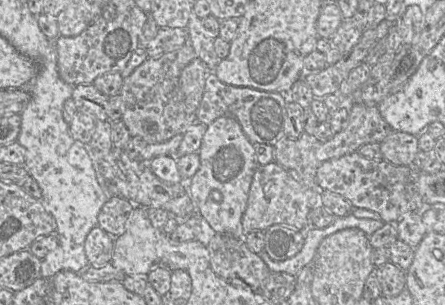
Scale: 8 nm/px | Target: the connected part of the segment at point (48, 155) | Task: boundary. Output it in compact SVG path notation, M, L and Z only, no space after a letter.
M51 54L51 73L43 73L40 68L30 85L30 100L19 114L21 123L17 142L25 149L23 166L27 174L32 176L41 190L40 200L55 221L55 234L58 238L57 247L41 260L40 277L52 279L63 270L79 273L89 267L85 254L84 243L90 231L97 226L98 214L103 205L110 199L99 184L91 157L86 145L78 143L71 135L69 124L63 118L63 104L71 98L74 86L65 83L57 71L57 54Z

